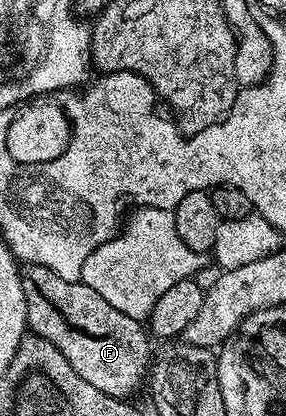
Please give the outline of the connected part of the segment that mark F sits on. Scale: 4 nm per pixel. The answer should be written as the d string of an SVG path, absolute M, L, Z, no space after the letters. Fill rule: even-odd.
M23 264L20 272L29 332L48 339L48 343L56 343L68 363L76 367L76 375L92 383L96 391L123 399L133 398L138 384L147 380L152 365L152 337L147 326L124 315L124 311L116 311L108 299L96 295L92 287L81 281L60 279L56 271L43 265Z

